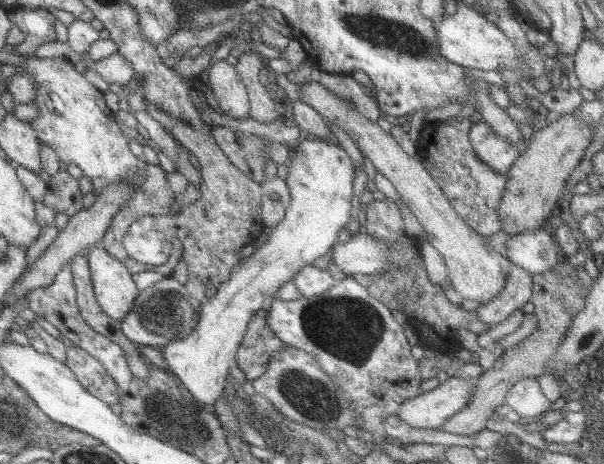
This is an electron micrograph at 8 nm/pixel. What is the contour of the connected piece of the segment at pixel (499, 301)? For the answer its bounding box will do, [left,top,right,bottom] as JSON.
[475,265,531,325]

